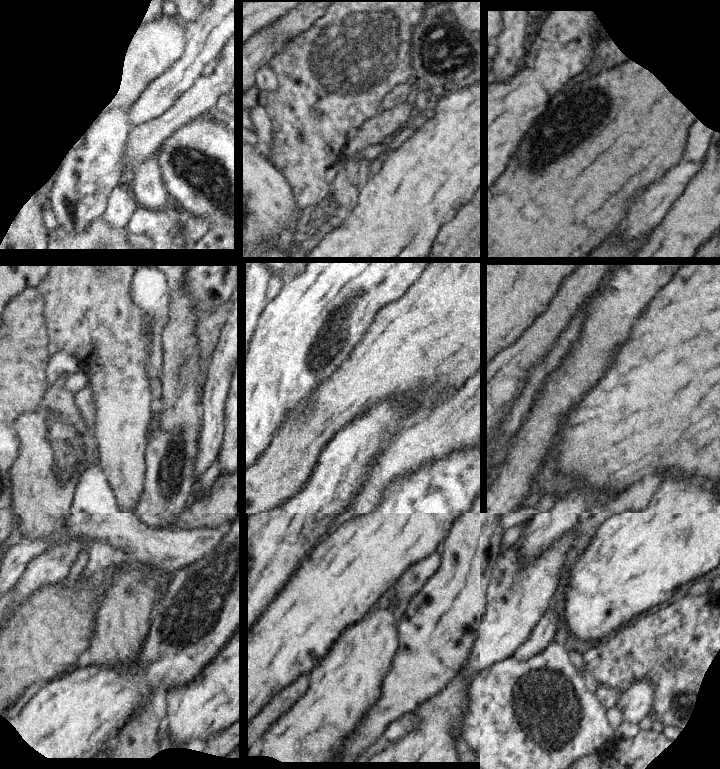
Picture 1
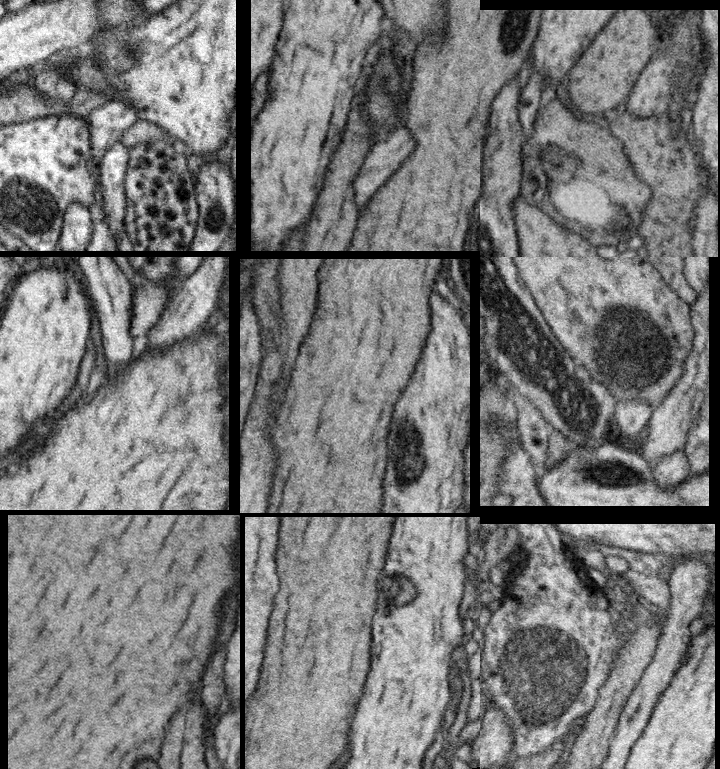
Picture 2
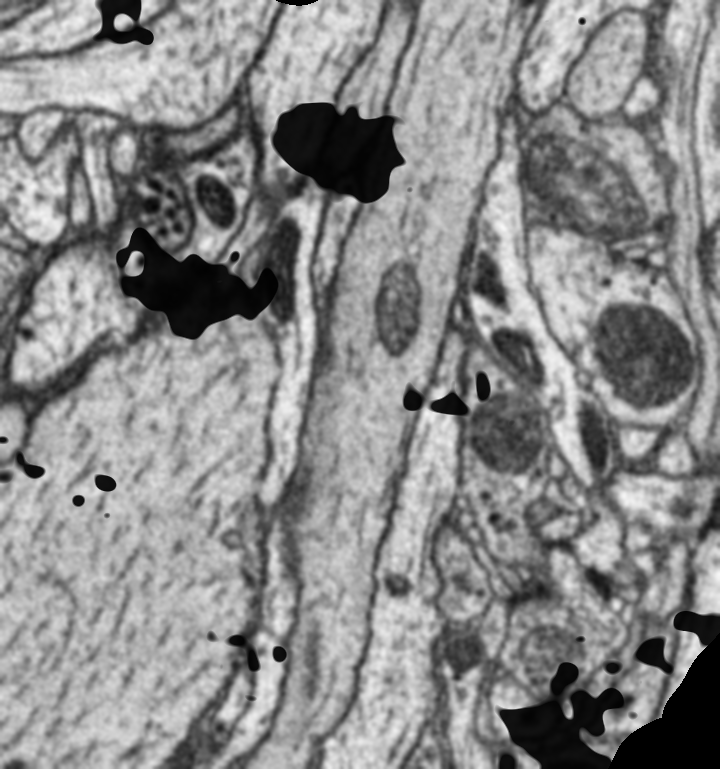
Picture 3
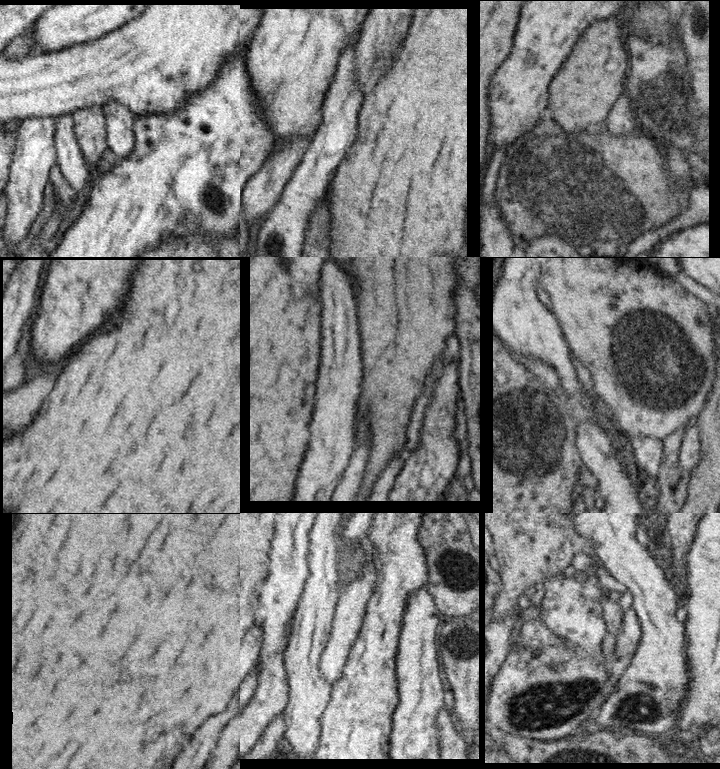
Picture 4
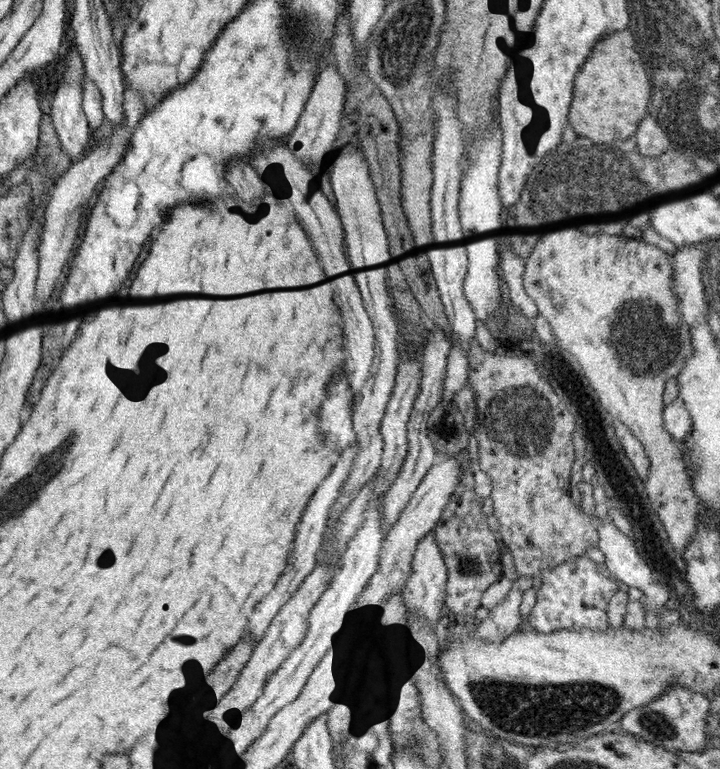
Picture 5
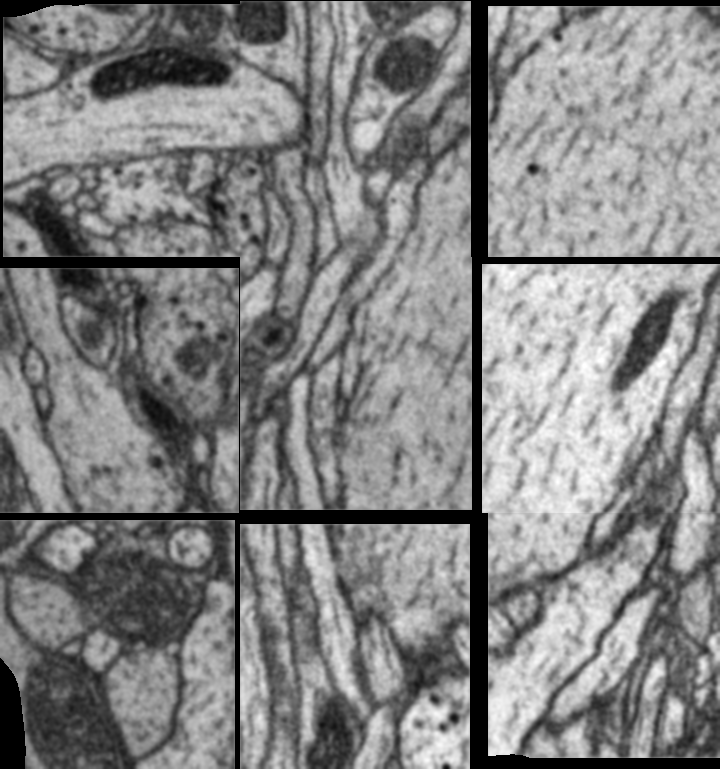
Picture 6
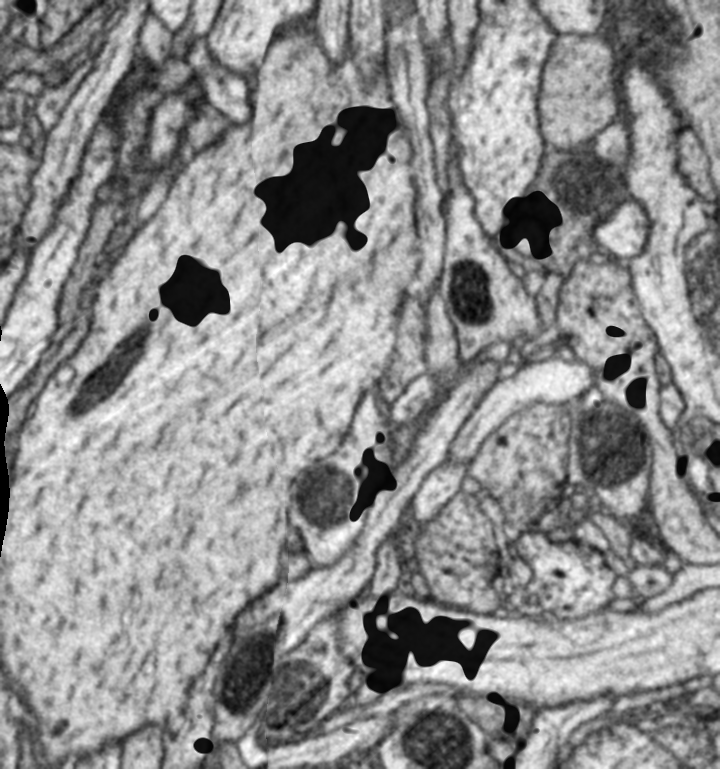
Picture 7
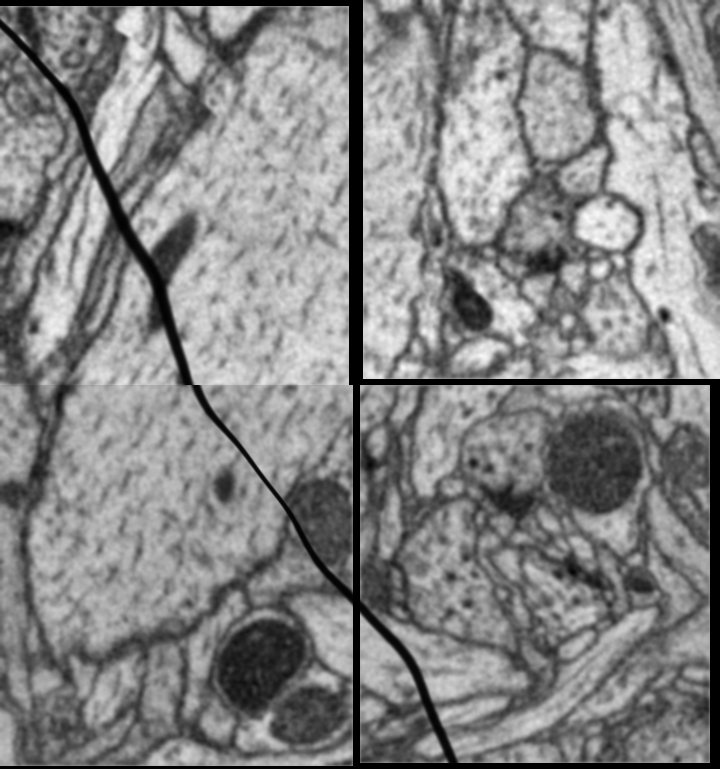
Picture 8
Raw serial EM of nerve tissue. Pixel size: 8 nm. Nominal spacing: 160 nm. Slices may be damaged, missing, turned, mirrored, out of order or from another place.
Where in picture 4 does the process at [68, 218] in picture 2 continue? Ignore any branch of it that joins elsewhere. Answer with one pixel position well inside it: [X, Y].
[68, 157]

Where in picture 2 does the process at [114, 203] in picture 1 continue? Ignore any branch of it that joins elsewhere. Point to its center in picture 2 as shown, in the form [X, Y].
[631, 416]

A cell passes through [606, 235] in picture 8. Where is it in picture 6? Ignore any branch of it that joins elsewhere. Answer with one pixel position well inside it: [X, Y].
[65, 547]

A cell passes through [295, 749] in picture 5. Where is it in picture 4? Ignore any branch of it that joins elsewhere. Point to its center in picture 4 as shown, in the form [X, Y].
[308, 695]

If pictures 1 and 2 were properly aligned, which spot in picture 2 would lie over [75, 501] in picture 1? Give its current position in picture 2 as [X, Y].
[540, 154]

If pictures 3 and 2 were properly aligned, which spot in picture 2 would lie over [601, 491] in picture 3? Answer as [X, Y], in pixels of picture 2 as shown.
[590, 484]

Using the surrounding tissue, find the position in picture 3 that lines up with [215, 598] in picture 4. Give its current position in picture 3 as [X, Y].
[203, 597]

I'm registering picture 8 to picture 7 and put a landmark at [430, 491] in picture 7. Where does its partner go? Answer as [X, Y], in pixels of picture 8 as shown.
[412, 500]

